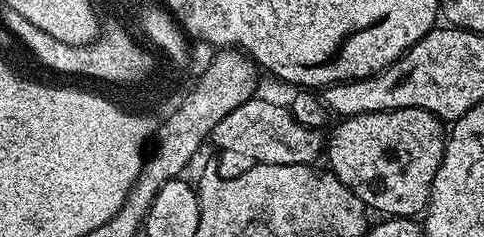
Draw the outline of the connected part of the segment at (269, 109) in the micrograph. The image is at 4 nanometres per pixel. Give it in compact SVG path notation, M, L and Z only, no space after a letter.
M262 96L250 98L245 104L233 108L229 116L225 116L213 128L210 141L216 142L227 154L236 154L239 158L248 158L254 164L301 164L314 163L315 157L325 150L325 138L313 128L305 128L305 124L297 124L293 120L290 109L286 105L278 106L275 102L266 102Z

